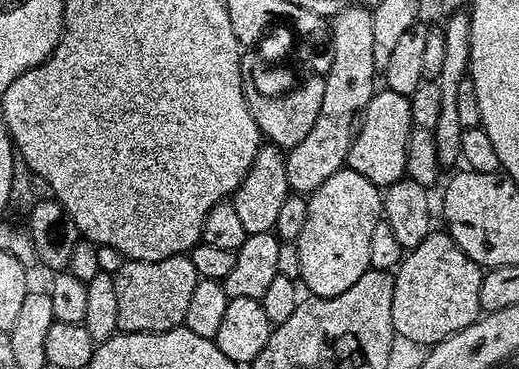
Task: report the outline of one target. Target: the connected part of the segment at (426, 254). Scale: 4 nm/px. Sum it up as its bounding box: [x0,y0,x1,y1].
[392,232,483,348]

